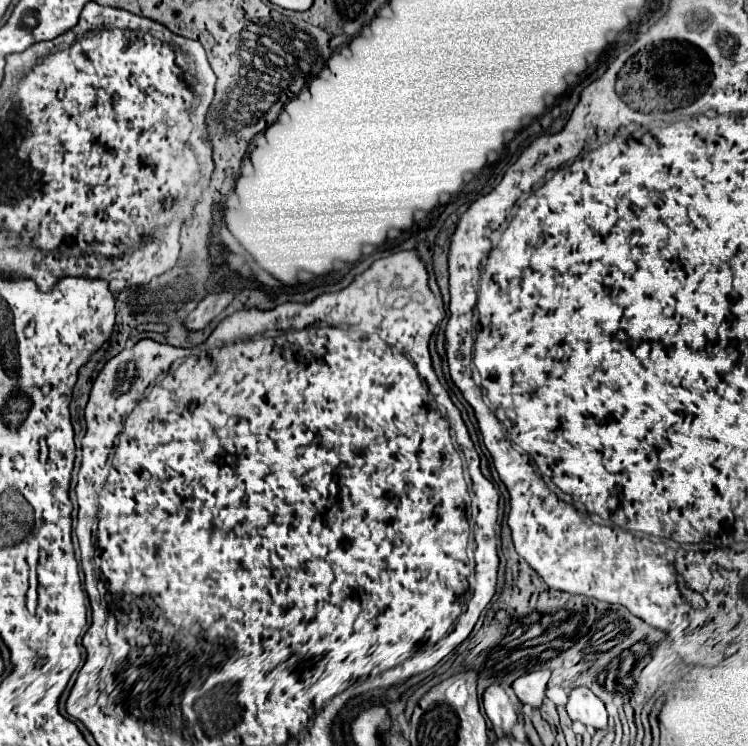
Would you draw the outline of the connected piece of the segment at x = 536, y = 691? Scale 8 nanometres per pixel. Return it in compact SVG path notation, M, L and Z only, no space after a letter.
M537 670L531 674L525 674L513 682L513 690L517 698L523 704L529 704L533 708L539 708L545 698L545 688L547 688L549 672L547 670Z

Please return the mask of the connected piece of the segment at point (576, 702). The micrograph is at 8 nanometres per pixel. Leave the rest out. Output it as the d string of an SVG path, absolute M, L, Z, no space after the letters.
M585 686L573 688L567 702L567 714L573 722L581 722L595 730L607 728L605 704Z

